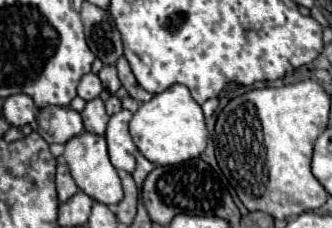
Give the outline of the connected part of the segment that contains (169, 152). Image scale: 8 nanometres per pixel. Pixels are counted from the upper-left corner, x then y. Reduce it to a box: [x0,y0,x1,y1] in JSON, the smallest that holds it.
[129,84,207,166]

